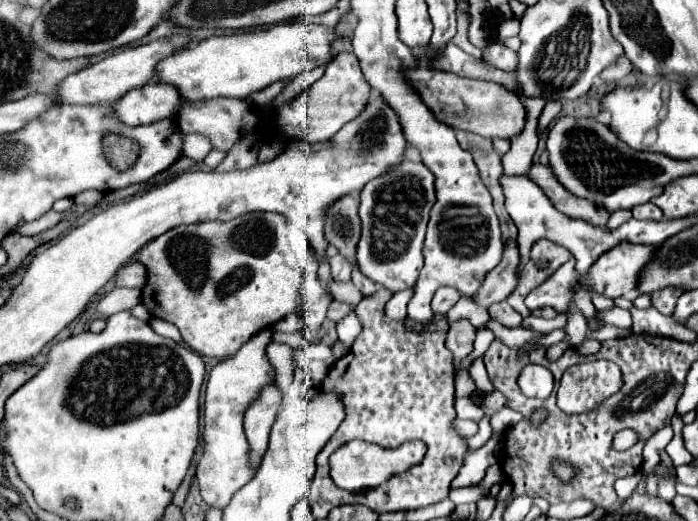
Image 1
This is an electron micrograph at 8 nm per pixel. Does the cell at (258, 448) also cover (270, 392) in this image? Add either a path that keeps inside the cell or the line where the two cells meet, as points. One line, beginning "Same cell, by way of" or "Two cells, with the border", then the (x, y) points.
Same cell, by way of (263, 420)

